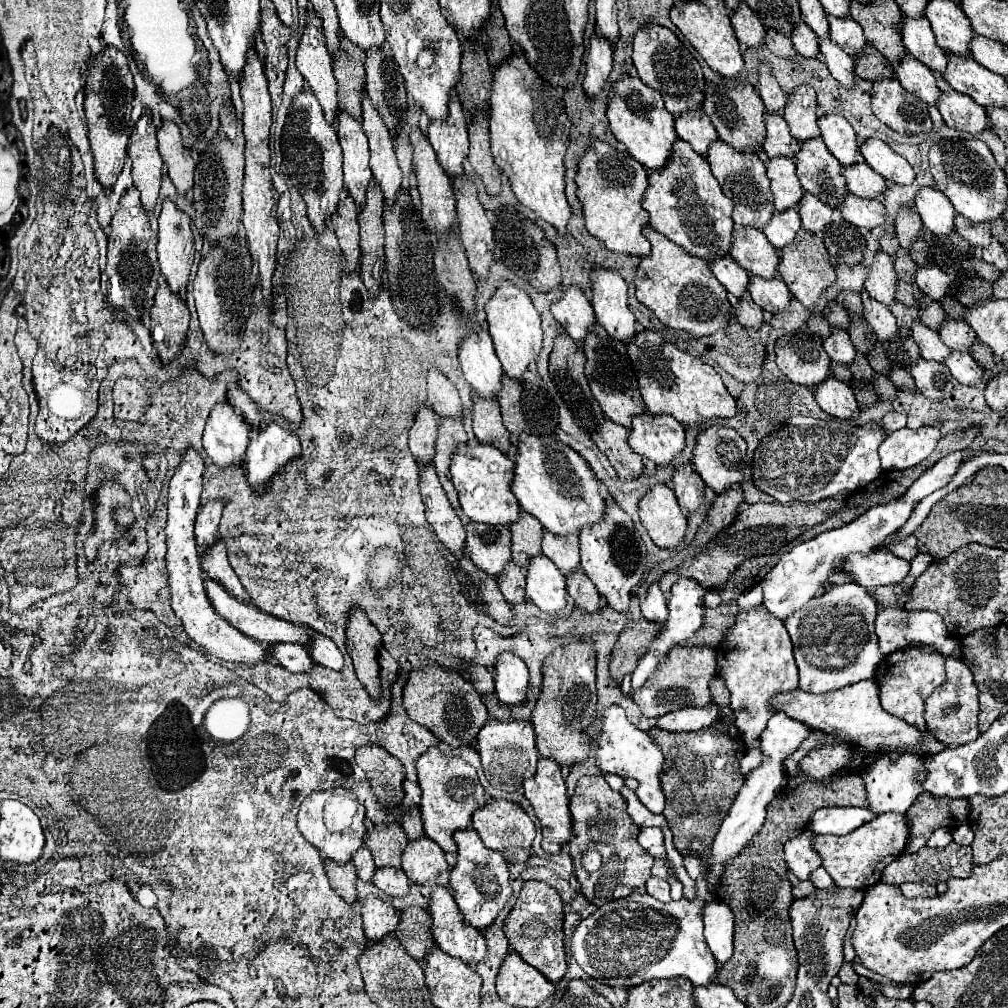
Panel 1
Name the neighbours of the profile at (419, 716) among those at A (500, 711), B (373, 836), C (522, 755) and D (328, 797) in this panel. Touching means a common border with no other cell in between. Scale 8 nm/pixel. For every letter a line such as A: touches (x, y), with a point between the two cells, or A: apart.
A: touches (486, 707)
B: apart
C: touches (478, 733)
D: apart

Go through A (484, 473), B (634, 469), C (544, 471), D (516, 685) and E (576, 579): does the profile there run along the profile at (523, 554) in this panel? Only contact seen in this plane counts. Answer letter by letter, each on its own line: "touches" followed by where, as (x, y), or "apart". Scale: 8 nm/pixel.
A: touches (517, 519)
B: apart
C: touches (534, 517)
D: apart
E: apart

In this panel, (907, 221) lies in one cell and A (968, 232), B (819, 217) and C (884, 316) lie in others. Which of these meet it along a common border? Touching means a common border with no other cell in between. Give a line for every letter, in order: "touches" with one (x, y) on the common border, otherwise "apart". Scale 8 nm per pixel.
A: apart
B: apart
C: apart

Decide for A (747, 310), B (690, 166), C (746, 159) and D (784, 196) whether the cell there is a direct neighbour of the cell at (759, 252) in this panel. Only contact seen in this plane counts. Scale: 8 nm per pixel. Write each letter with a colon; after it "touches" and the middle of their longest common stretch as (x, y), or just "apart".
A: apart
B: touches (731, 242)
C: touches (749, 226)
D: apart

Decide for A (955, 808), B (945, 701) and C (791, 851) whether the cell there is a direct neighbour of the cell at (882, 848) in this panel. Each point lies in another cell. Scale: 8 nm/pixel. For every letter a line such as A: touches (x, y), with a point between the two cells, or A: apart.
A: touches (908, 832)
B: apart
C: touches (817, 851)

